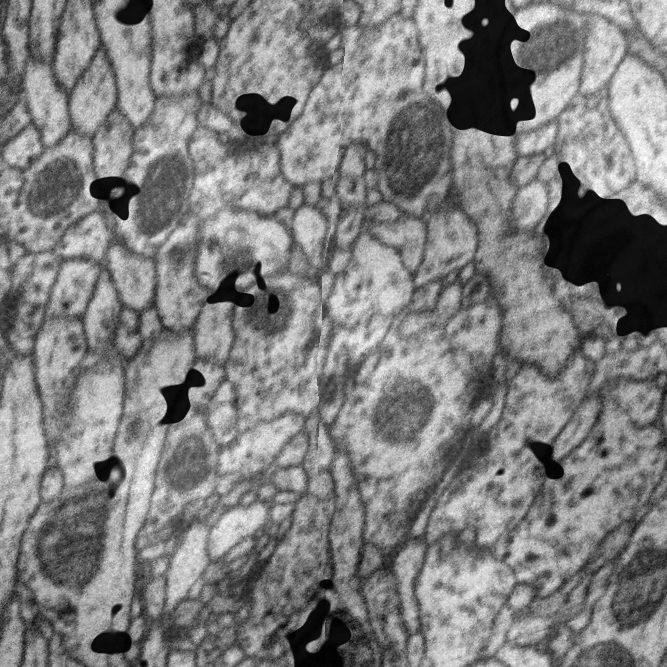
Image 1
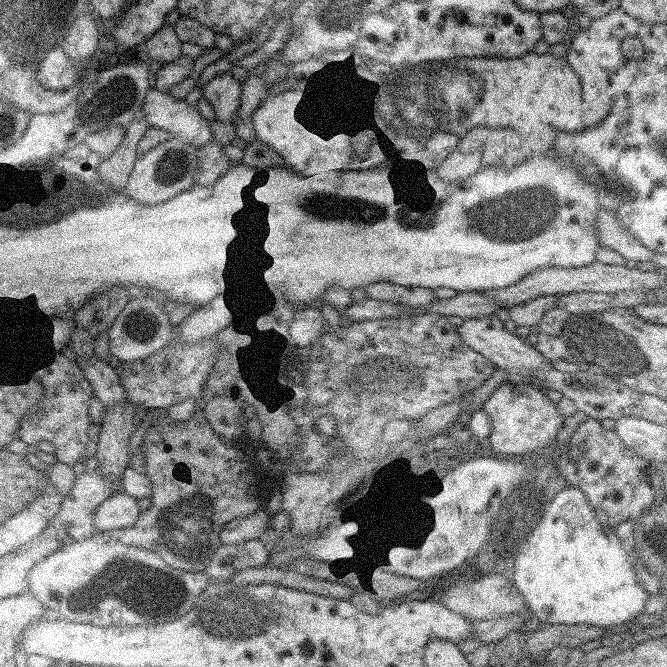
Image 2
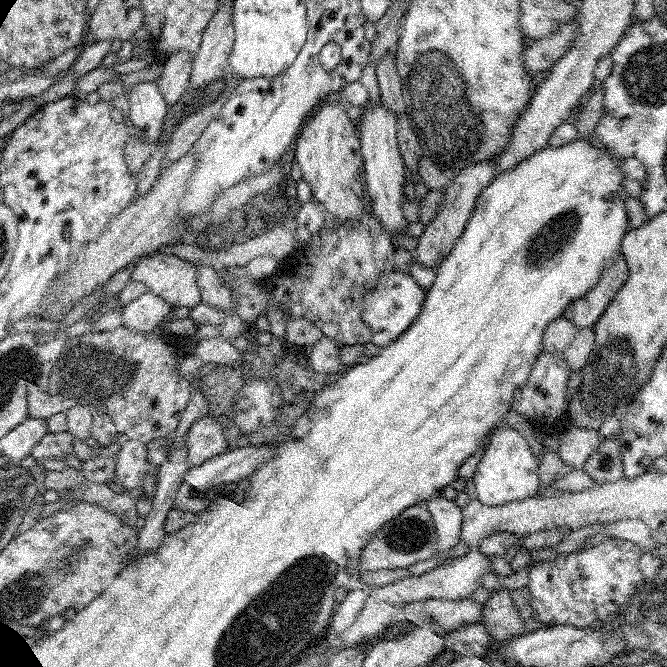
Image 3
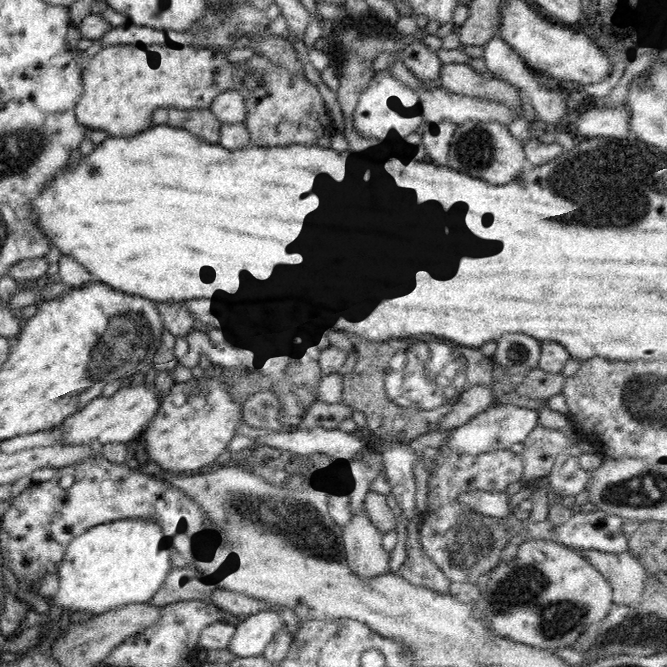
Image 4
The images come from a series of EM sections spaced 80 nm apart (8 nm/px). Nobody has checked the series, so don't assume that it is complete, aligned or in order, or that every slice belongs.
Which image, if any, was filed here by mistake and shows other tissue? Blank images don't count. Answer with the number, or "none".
1

